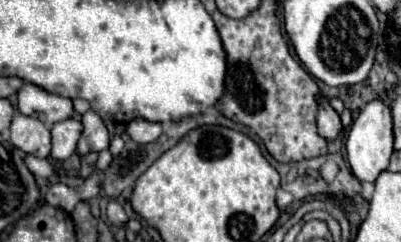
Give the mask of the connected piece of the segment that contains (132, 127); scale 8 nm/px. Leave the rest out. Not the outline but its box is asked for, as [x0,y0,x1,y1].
[127,118,161,144]

